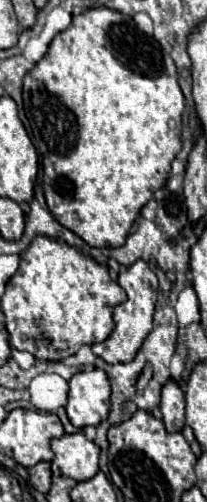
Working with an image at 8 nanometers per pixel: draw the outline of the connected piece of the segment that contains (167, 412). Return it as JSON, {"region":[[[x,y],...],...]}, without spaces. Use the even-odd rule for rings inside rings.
{"region":[[[170,380],[168,384],[164,384],[162,388],[162,402],[160,402],[160,410],[162,410],[162,422],[166,426],[166,432],[180,432],[184,428],[184,392],[180,390],[180,386]]]}

